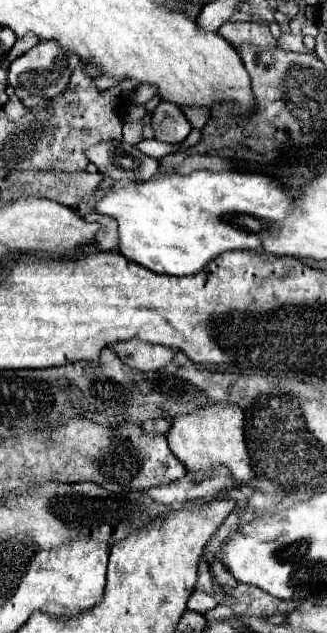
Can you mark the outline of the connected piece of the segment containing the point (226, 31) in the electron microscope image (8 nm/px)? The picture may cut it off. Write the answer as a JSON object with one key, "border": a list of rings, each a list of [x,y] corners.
{"border":[[[224,23],[218,33],[232,43],[234,47],[242,45],[242,43],[252,43],[264,49],[272,49],[276,47],[276,39],[272,37],[268,25],[264,23]]]}

